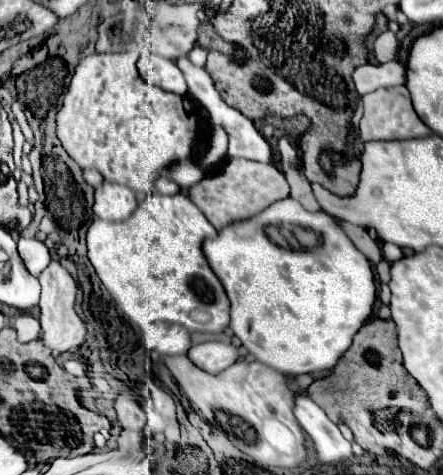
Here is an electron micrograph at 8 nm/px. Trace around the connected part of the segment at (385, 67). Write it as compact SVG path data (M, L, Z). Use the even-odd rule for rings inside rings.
M391 60L387 64L365 64L353 72L353 80L355 90L359 96L363 96L377 88L405 84L405 66L397 60Z

